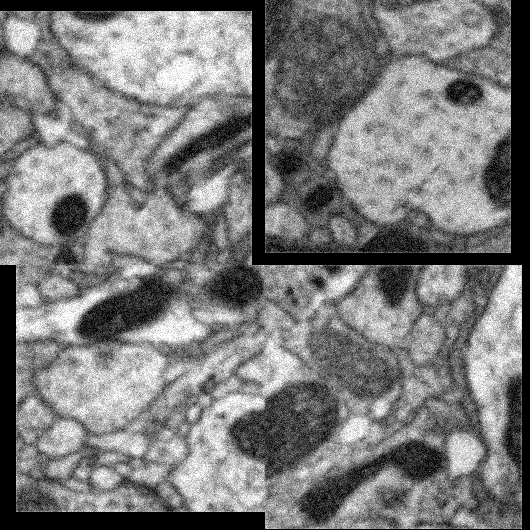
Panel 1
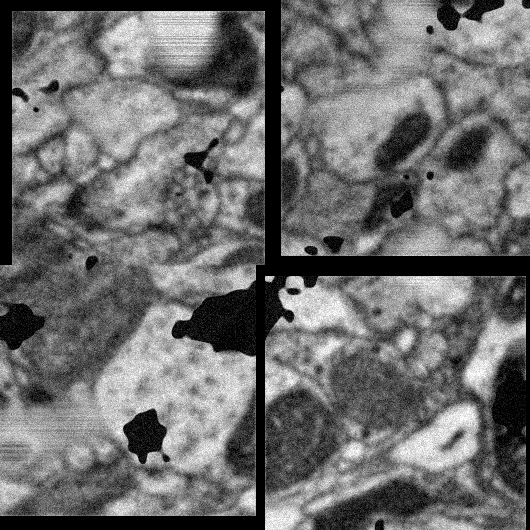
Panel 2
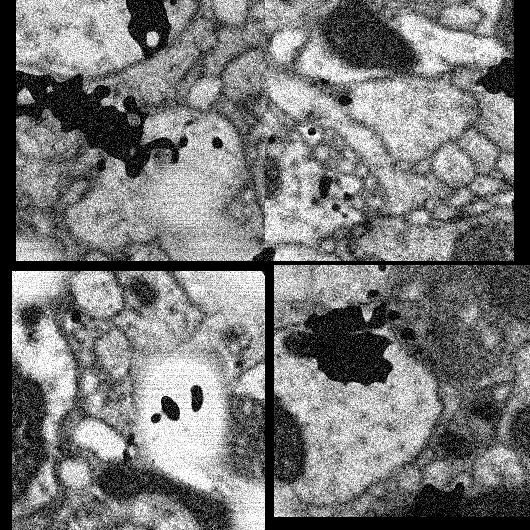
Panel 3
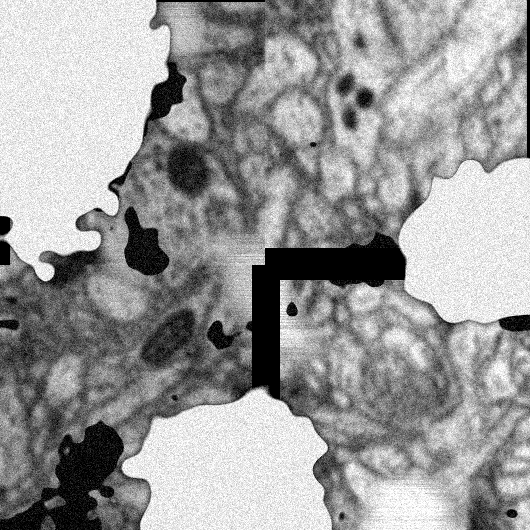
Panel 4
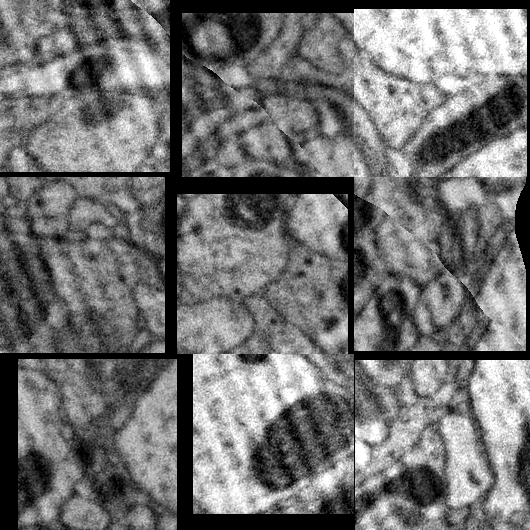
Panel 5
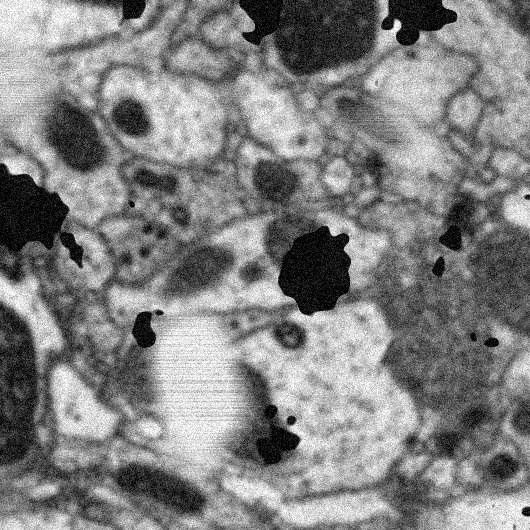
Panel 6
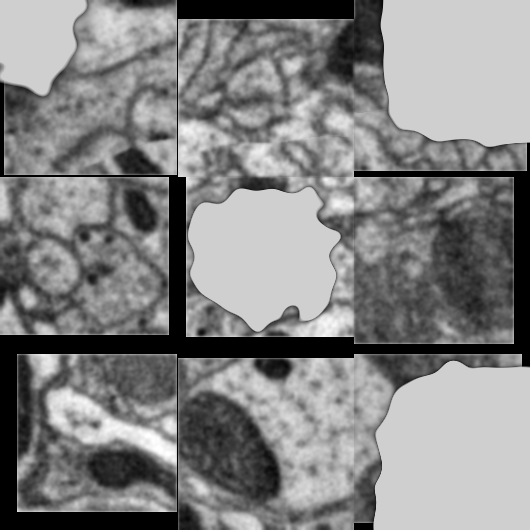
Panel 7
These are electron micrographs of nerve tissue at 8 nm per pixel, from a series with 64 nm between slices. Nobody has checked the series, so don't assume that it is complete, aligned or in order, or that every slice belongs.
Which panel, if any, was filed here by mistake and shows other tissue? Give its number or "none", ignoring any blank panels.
4

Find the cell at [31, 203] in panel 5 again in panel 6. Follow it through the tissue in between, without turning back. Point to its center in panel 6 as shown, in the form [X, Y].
[464, 109]

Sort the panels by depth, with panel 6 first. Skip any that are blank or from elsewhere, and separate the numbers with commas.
6, 2, 7, 3, 1, 5

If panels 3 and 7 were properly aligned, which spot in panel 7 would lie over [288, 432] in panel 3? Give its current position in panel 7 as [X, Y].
[262, 453]

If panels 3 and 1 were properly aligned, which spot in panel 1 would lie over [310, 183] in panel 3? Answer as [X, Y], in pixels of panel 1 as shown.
[207, 445]

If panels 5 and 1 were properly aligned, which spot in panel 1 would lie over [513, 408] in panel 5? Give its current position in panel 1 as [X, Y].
[505, 380]

